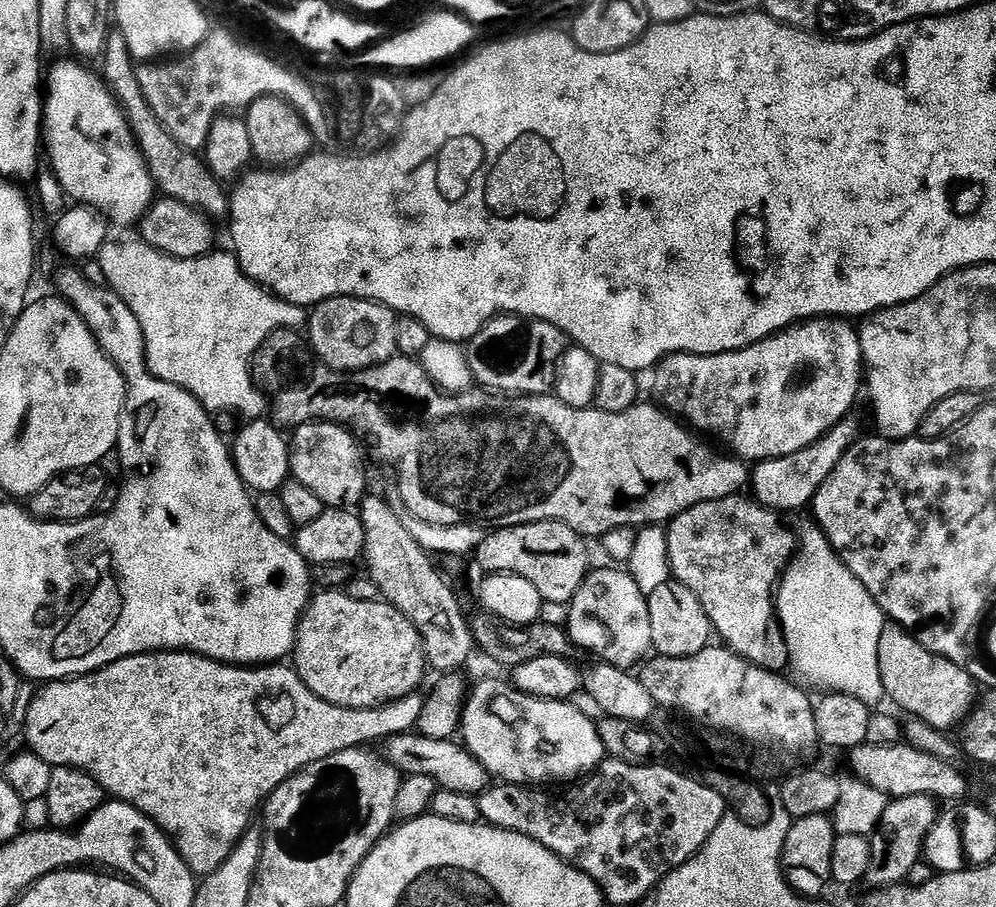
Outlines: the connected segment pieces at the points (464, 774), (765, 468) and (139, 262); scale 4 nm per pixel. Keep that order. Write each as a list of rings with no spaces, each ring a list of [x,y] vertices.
[[[415,731],[405,732],[403,736],[389,736],[383,741],[383,759],[397,772],[404,776],[429,776],[440,788],[461,792],[475,797],[489,787],[488,771],[468,753],[467,747],[455,744],[455,739],[435,740],[417,734]]]
[[[852,419],[839,420],[826,435],[794,454],[759,461],[750,472],[751,495],[762,506],[781,514],[796,512],[799,508],[807,509],[818,494],[822,482],[826,482],[834,466],[842,462],[846,450],[850,450],[850,446],[854,446],[856,441],[861,439],[860,424]]]
[[[133,238],[129,244],[105,243],[98,253],[99,260],[100,272],[104,275],[102,277],[103,283],[111,288],[113,292],[116,292],[118,298],[122,298],[122,302],[126,302],[126,306],[130,306],[130,310],[134,310],[134,318],[138,318],[138,326],[142,326],[144,361],[147,362],[151,375],[156,376],[162,382],[170,382],[174,386],[186,390],[210,414],[233,412],[236,416],[244,416],[243,419],[245,421],[250,421],[261,419],[269,411],[269,401],[266,399],[264,393],[256,387],[256,381],[252,378],[252,355],[256,353],[258,346],[262,346],[262,342],[266,342],[266,338],[270,333],[276,332],[280,328],[300,330],[305,327],[306,312],[301,305],[291,304],[280,299],[279,296],[273,296],[267,288],[257,284],[255,280],[252,280],[240,269],[240,263],[236,261],[236,257],[231,251],[219,252],[219,250],[213,250],[206,256],[183,260],[182,258],[174,258],[173,256],[162,254],[158,250],[154,250],[150,245]]]

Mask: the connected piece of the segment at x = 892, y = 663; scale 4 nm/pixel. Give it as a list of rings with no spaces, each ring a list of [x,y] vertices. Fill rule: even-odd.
[[[885,623],[882,638],[878,638],[878,670],[885,697],[909,712],[909,717],[922,720],[932,728],[949,730],[963,725],[978,703],[975,678],[962,666],[925,652],[911,632],[899,624]]]

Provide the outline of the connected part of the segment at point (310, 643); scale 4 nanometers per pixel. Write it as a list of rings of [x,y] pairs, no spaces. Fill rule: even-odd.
[[[320,590],[309,599],[300,615],[290,660],[301,682],[318,698],[343,708],[377,708],[413,691],[408,679],[421,652],[416,627],[392,604],[383,599],[355,600],[344,590]]]

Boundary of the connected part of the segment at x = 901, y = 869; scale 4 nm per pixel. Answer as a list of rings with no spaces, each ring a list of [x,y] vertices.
[[[907,796],[889,801],[869,839],[870,865],[862,881],[865,889],[888,888],[907,879],[910,870],[921,859],[924,840],[932,828],[932,804],[934,805],[934,800],[931,796]]]

